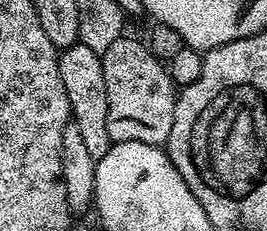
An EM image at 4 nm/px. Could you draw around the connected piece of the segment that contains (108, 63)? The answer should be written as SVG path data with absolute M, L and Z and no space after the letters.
M120 36L109 50L102 52L105 94L109 98L109 138L112 142L145 142L166 145L173 126L176 85L172 84L164 61L158 60L142 39Z

